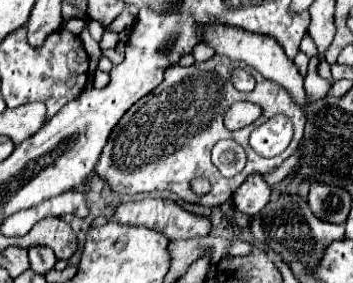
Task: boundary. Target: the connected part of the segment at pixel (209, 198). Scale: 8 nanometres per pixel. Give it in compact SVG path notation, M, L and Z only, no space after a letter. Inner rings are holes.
M216 54L208 62L196 62L190 68L182 68L182 66L168 68L164 82L154 92L150 92L150 96L144 96L142 100L138 100L122 116L122 120L114 126L114 130L110 134L110 142L102 150L102 156L98 158L94 174L98 174L102 180L106 180L110 190L118 192L118 194L170 190L184 202L212 208L212 206L220 206L226 200L230 200L230 196L236 192L236 188L250 174L254 174L254 172L264 174L264 172L272 170L274 166L282 164L288 156L292 155L298 142L302 140L304 126L306 126L306 112L302 110L302 106L298 106L294 102L292 104L284 102L284 88L274 82L268 82L260 72L256 72L252 68L250 68L250 72L256 78L256 88L250 94L238 92L236 88L232 88L230 80L228 80L232 68L236 68L236 62L232 62L230 58L220 56L220 54ZM238 100L246 100L246 102L260 106L262 114L250 126L230 132L224 128L222 116L228 110L228 106ZM278 112L292 120L294 138L292 138L290 146L286 148L286 152L282 152L280 156L262 158L248 146L248 136L256 126L260 126L262 122L266 122L268 118L272 118ZM222 138L232 138L232 140L240 142L248 154L246 168L232 178L224 178L210 160L212 146ZM196 176L204 176L212 184L210 194L206 194L200 200L190 190L190 180Z

